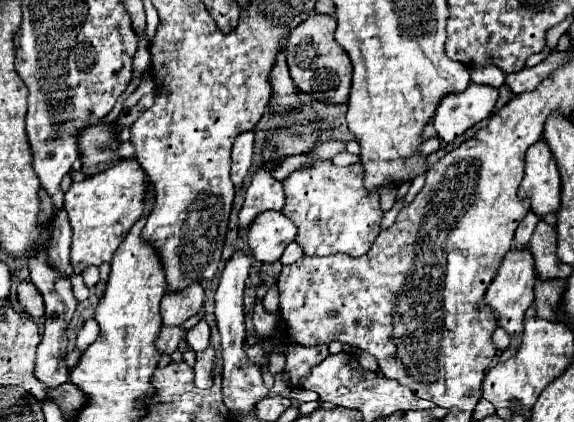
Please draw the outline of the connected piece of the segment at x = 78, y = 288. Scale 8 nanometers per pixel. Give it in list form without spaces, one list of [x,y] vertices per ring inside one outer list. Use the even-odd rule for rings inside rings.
[[[73,274],[71,277],[72,282],[72,291],[77,299],[78,302],[86,300],[89,295],[89,289],[85,285],[83,281],[83,277],[81,274]]]

